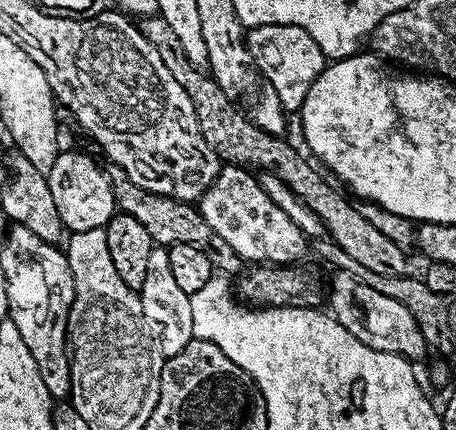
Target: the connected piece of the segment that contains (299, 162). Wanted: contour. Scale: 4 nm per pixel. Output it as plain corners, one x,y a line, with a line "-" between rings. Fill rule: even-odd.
148,16
139,23
140,31
154,44
158,56
162,56
162,64
166,64
170,76
186,88
186,96
190,96
190,104
194,104
194,112
198,116
198,124
206,144
210,144
212,151
225,163
233,166
251,168
256,172
273,174
322,220
327,237
335,242
350,260
358,260
362,268
370,268
370,272
378,272
382,276
398,276
407,271
409,255
398,244
393,244
374,224
370,224
358,213
358,205
347,193
339,194
322,175
321,171
305,155
294,152
292,145
283,137
266,132
252,123
251,118
237,103
231,102
222,92
222,88
211,73
190,65
186,60
186,52
182,52
182,43
170,24
159,16

